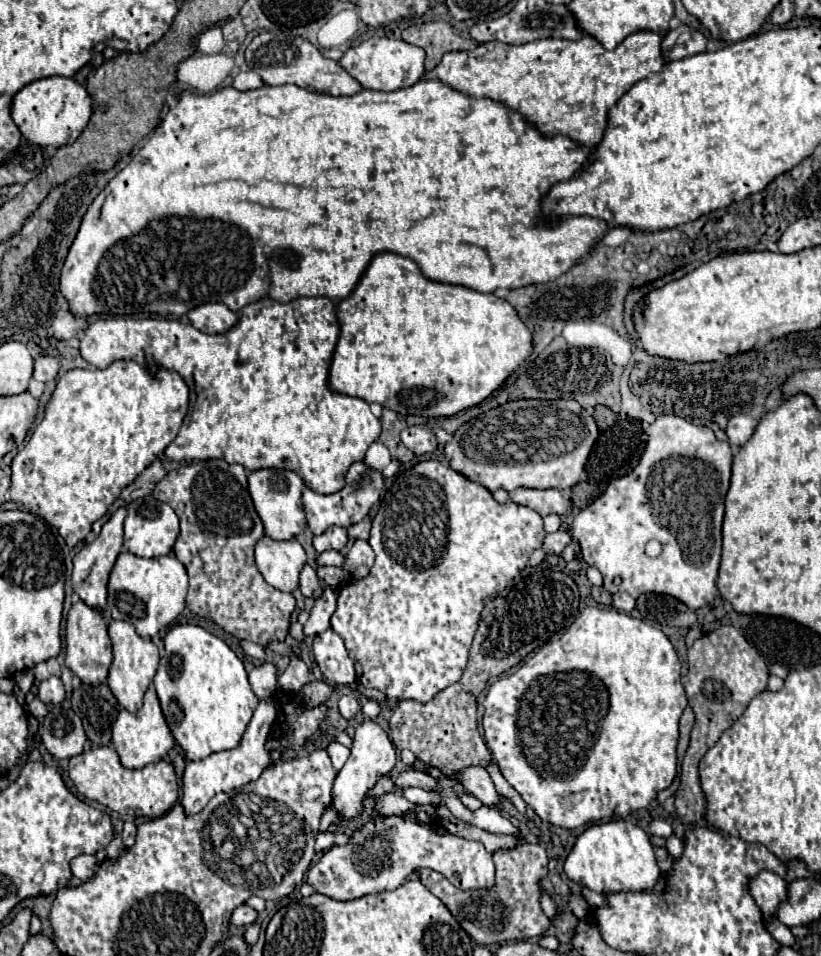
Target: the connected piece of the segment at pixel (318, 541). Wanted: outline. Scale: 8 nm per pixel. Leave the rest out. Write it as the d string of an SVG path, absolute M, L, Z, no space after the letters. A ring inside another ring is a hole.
M334 527L334 529L336 531L326 531L326 533L318 535L318 537L314 537L314 549L318 553L328 551L328 549L334 549L334 551L342 551L344 549L344 545L348 541L346 529L338 529L338 527Z

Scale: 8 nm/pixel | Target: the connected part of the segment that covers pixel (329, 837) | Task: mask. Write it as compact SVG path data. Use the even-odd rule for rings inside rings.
M326 831L326 833L320 833L320 835L316 837L316 841L314 841L314 849L316 849L316 853L322 853L322 851L330 849L334 843L336 843L336 841L334 841L334 833Z

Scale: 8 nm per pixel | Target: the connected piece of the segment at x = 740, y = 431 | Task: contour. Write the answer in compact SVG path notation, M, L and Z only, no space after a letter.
M734 415L728 419L728 427L726 427L726 435L728 435L728 443L732 447L740 447L744 445L750 435L754 433L756 421L750 415Z

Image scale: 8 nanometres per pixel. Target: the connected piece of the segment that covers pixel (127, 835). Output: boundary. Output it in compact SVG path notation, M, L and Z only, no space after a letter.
M126 821L122 829L122 843L124 847L132 847L134 841L136 841L136 825L132 821Z

